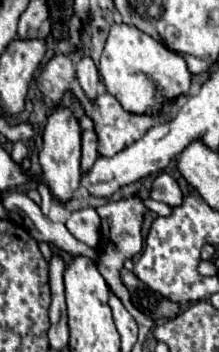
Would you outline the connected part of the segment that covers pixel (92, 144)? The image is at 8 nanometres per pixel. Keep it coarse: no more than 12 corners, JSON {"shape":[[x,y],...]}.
{"shape":[[96,131],[82,133],[82,171],[98,159]]}

